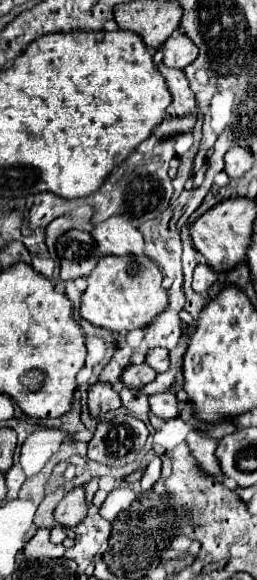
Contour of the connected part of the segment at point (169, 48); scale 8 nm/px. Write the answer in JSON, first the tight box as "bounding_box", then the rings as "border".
{"bounding_box":[162,33,198,69],"border":[[[176,33],[176,35],[166,39],[162,53],[164,53],[164,65],[166,67],[184,69],[198,57],[198,47],[186,35]]]}

